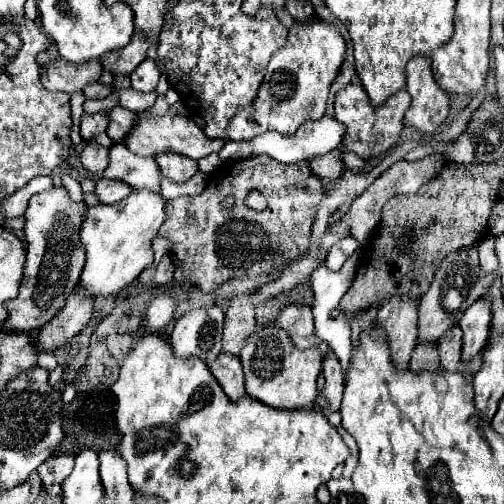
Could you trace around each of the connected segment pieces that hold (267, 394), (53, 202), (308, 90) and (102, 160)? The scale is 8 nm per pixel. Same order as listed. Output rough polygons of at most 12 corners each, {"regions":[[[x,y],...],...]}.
{"regions":[[[280,325],[240,353],[250,397],[276,409],[316,405],[322,351]],[[30,199],[6,331],[42,329],[80,283],[84,201]],[[296,21],[228,141],[294,133],[326,113],[338,29]],[[86,143],[80,155],[84,169],[102,175],[108,149]]]}

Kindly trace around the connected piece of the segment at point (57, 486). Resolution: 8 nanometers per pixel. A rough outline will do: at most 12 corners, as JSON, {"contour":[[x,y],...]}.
{"contour":[[72,453],[54,455],[40,465],[40,479],[50,495],[60,495],[72,473]]}

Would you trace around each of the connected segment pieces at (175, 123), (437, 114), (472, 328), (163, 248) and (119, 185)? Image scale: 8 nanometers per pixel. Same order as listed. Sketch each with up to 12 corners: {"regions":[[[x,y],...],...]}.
{"regions":[[[140,113],[124,145],[154,157],[218,153],[224,139],[204,137],[182,113]],[[430,61],[406,65],[412,105],[404,121],[436,131],[448,115],[448,93]],[[478,299],[460,319],[462,359],[490,335],[492,303]],[[154,237],[154,263],[170,251],[170,241]],[[100,177],[96,195],[100,203],[118,203],[132,189],[116,179]]]}

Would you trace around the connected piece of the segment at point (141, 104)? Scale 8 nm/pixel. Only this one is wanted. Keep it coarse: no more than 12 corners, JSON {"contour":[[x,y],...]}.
{"contour":[[118,89],[118,103],[134,113],[152,107],[155,91]]}

